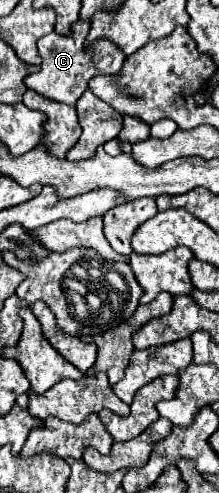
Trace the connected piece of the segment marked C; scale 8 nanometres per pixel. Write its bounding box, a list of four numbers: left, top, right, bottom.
[24,20,126,106]

